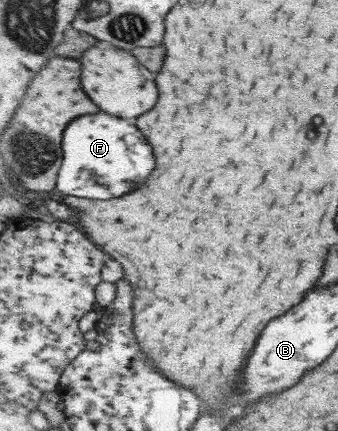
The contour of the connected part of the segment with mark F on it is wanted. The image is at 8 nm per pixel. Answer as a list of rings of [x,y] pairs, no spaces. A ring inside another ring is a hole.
[[[96,113],[78,117],[70,123],[64,137],[64,165],[60,169],[57,190],[87,200],[114,199],[132,193],[148,181],[156,169],[156,153],[148,137],[128,119],[112,117],[108,113]],[[134,171],[134,173],[132,173]]]

